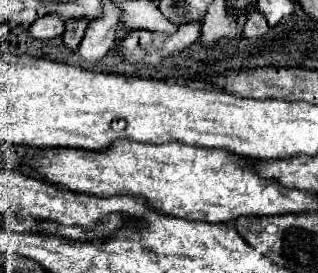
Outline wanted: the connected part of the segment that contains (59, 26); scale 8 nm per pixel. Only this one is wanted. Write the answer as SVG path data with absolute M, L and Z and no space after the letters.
M45 16L39 18L37 22L33 22L33 26L29 28L29 34L37 40L49 40L49 38L57 38L65 32L65 22L63 18L57 16Z

